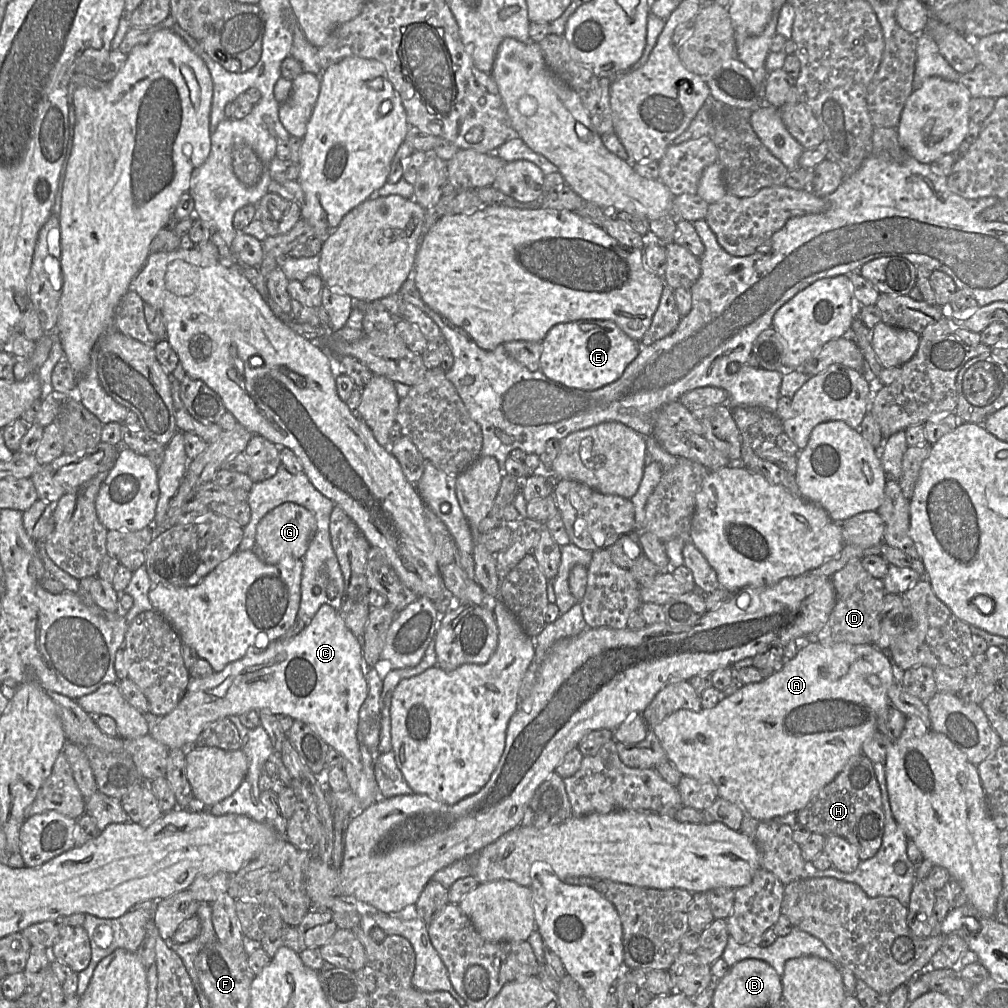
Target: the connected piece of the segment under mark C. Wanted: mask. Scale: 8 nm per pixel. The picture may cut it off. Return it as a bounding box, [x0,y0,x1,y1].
[149,604,370,798]

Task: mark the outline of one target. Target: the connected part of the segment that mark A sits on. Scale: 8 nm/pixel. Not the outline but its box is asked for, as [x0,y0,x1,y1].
[653,641,894,820]

